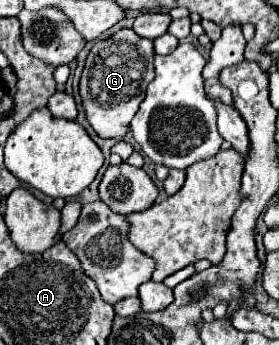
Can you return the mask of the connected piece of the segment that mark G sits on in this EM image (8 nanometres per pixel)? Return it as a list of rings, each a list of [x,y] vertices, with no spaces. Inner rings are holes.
[[[118,30],[108,40],[100,40],[92,46],[86,66],[80,78],[80,96],[86,110],[86,118],[100,138],[124,138],[130,128],[130,120],[138,112],[148,84],[154,80],[154,44],[140,38],[134,30]]]

